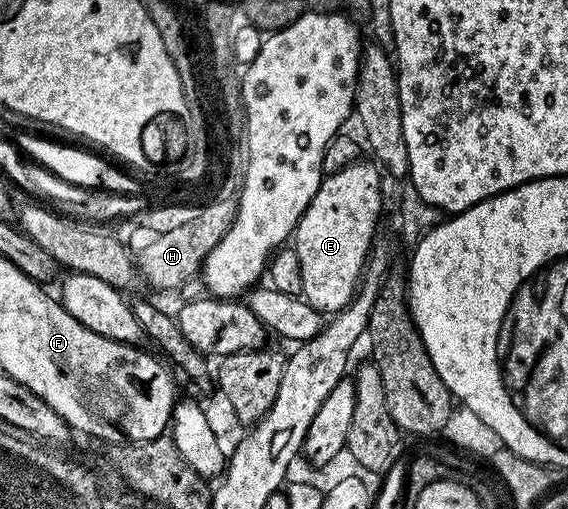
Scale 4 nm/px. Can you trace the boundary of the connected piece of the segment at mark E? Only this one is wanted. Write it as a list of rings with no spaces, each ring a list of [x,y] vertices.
[[[359,161],[348,165],[348,169],[340,169],[340,173],[325,176],[292,236],[293,242],[298,242],[300,273],[304,273],[301,298],[323,313],[343,311],[354,300],[366,260],[376,242],[374,234],[382,215],[384,175],[370,163]]]

